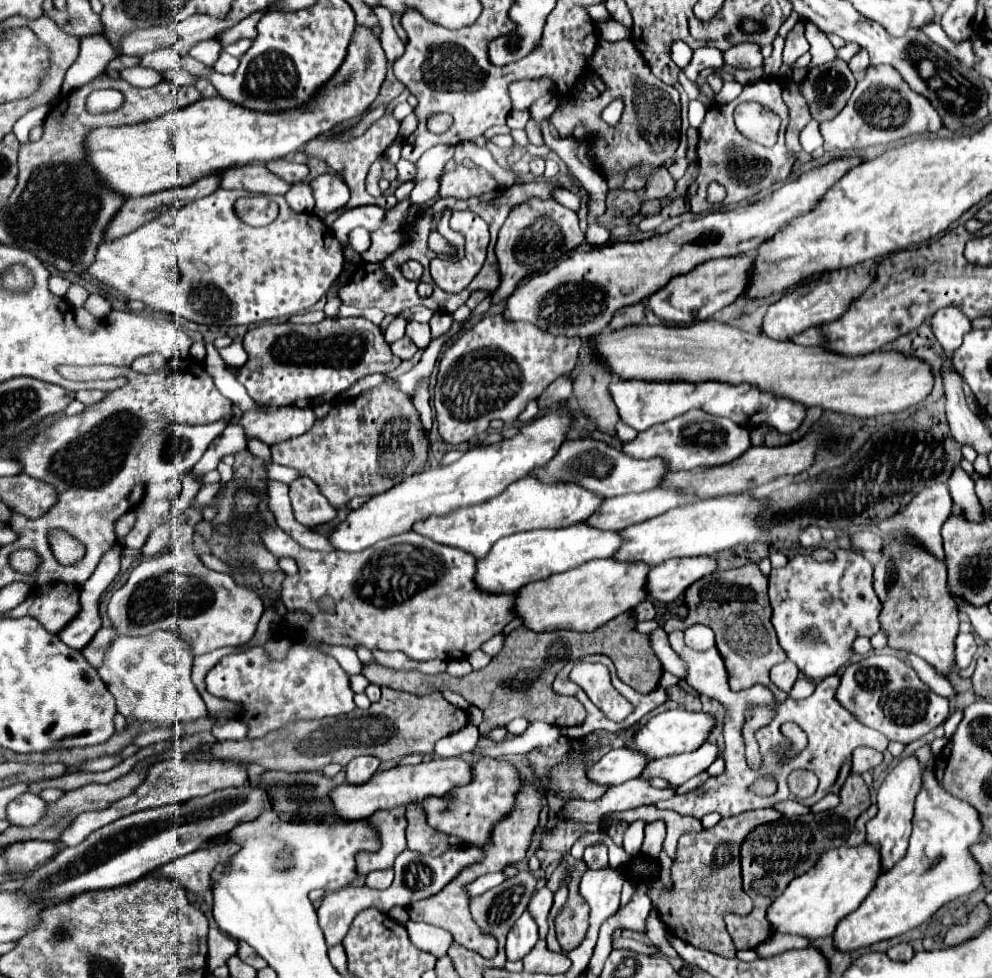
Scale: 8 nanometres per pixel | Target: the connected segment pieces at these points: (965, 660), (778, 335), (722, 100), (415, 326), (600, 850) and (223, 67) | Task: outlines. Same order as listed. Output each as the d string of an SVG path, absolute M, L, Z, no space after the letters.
M958 633L956 637L956 667L968 667L976 653L976 641L972 633Z
M868 261L850 269L830 271L824 273L820 279L786 293L780 301L768 307L760 331L770 339L790 341L790 335L798 335L798 331L806 331L806 327L820 327L822 323L838 319L846 311L846 307L870 285L876 273L876 265L876 261Z
M723 84L721 90L716 94L715 101L720 105L733 101L743 90L741 84Z
M415 321L407 324L405 335L408 336L420 350L425 350L432 338L429 324L422 324Z
M604 843L592 845L584 851L584 859L590 869L604 869L608 863L608 847Z
M222 51L220 59L214 63L214 71L218 71L218 73L234 73L236 69L238 69L238 59Z

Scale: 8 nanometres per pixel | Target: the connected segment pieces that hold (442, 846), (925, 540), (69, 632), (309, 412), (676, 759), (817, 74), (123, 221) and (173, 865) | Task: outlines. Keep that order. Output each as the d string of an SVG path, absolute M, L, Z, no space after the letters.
M416 803L406 805L406 819L408 819L406 839L408 839L410 849L416 849L416 851L428 853L428 855L440 855L448 849L466 847L466 843L462 843L460 839L454 839L454 835L434 831L426 823L424 811Z
M936 481L934 485L924 487L924 489L910 501L910 505L908 505L904 511L896 513L896 515L890 517L890 519L875 521L874 525L878 531L882 532L884 539L889 538L893 533L908 533L908 535L916 537L930 553L934 553L936 557L944 557L940 527L942 527L942 523L948 519L950 513L952 513L952 497L950 497L950 493L948 493L948 487L946 487L946 483Z
M114 545L110 551L104 553L98 569L92 577L82 585L80 591L80 613L58 633L62 643L72 649L82 649L94 633L100 629L100 615L98 615L98 597L102 591L112 583L116 573L120 571L120 545Z
M267 406L246 412L242 417L232 415L230 425L244 428L246 440L258 439L266 445L274 445L309 431L316 421L314 409Z
M704 743L702 747L698 747L692 753L682 753L682 755L670 755L670 757L662 757L662 759L654 759L650 765L646 765L646 771L642 771L640 779L650 781L654 777L662 777L668 783L682 785L688 779L692 779L694 775L706 771L712 761L716 759L718 747L712 743Z
M834 59L832 65L824 63L810 71L810 85L816 93L810 111L812 117L822 123L834 119L834 115L842 111L856 87L856 81L846 63L842 59Z
M214 171L212 175L188 185L188 187L178 187L178 189L166 189L160 193L152 193L146 197L136 197L136 199L126 199L124 205L118 209L118 213L112 217L104 231L104 241L114 241L122 235L128 235L142 227L144 223L156 219L160 213L168 211L170 207L180 207L186 203L192 203L194 199L206 197L212 191L218 189L218 179L222 171Z
M230 843L212 847L212 849L204 849L204 851L198 849L190 855L184 855L184 857L178 857L178 859L166 863L158 871L162 875L168 875L168 877L176 879L184 889L190 889L194 893L208 891L210 883L212 883L210 881L210 871L214 869L214 865L228 859L236 851L238 851L238 847L234 847Z

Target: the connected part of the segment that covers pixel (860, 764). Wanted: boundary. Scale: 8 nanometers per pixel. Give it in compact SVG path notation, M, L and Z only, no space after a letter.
M872 747L854 749L854 757L852 757L852 771L854 773L864 773L868 769L874 769L880 763L882 763L882 753L880 751L874 751Z

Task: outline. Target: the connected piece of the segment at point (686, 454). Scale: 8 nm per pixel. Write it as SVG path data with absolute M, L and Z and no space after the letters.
M692 409L686 415L674 417L672 421L654 425L636 439L624 443L624 453L632 459L662 459L668 471L682 471L694 467L720 467L722 463L732 463L738 455L746 451L746 427L738 427L730 419L710 415L700 409Z

